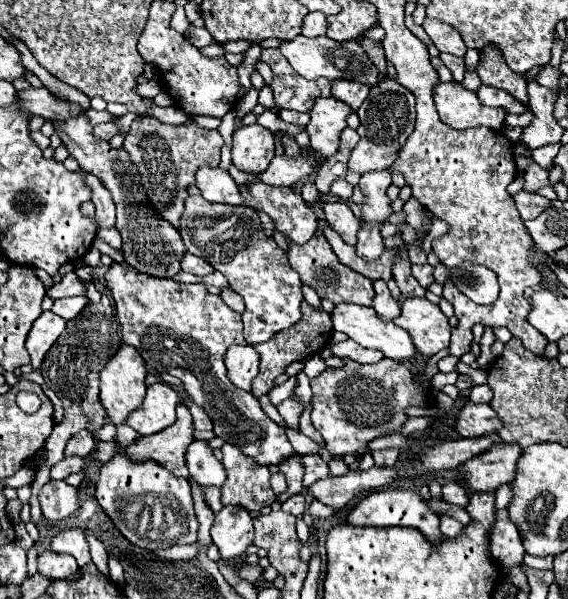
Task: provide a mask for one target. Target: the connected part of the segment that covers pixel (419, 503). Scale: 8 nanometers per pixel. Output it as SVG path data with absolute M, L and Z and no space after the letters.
M415 490L371 492L367 498L363 498L349 512L347 520L349 520L349 524L355 524L355 526L405 526L405 528L417 528L433 546L443 542L443 534L439 530L439 516L433 514L433 510L427 506L427 502Z

